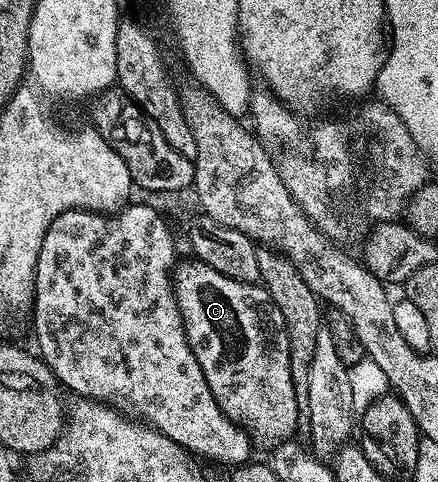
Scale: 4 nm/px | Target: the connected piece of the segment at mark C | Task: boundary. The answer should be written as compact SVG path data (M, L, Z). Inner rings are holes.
M177 263L174 269L176 301L190 350L194 350L194 358L198 358L198 366L202 366L202 374L220 409L250 436L265 440L268 446L289 439L298 428L298 402L290 374L290 338L282 314L259 283L243 284L208 264L191 263Z

